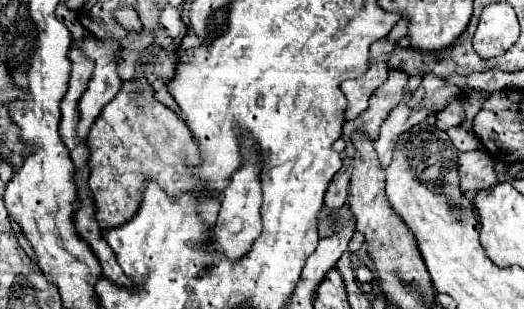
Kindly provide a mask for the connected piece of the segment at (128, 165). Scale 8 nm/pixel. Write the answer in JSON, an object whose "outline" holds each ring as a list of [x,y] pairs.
{"outline":[[[144,79],[122,83],[118,97],[112,103],[108,103],[94,121],[88,135],[88,147],[92,151],[90,189],[96,199],[96,219],[100,229],[114,229],[130,221],[130,217],[134,217],[142,201],[146,181],[158,183],[168,193],[168,197],[180,197],[182,193],[194,193],[202,189],[202,181],[198,181],[198,177],[192,177],[192,169],[202,165],[202,157],[186,123],[172,109],[156,101],[154,91],[150,91],[148,81]]]}

